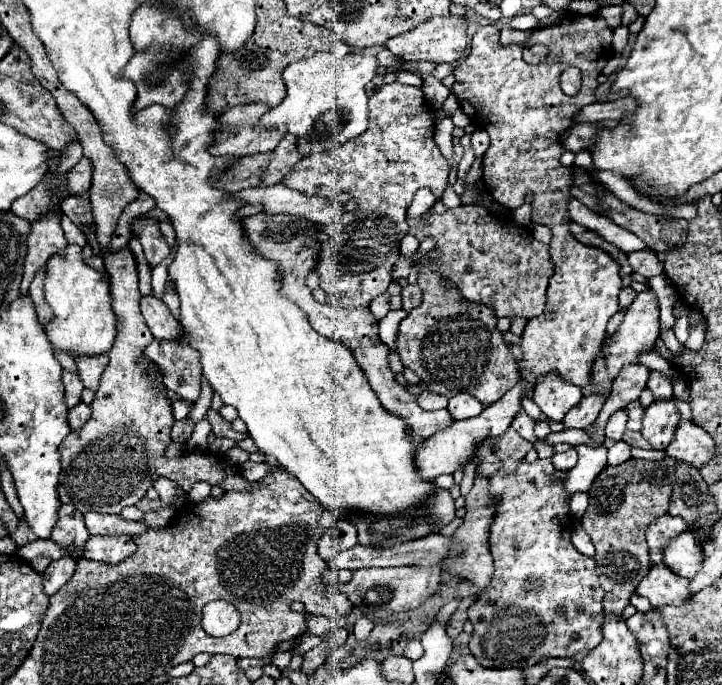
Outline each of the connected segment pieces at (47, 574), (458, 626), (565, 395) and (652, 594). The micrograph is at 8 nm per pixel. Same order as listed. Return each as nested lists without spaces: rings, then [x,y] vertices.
[[[62,556],[58,560],[52,560],[52,564],[42,574],[42,578],[44,578],[44,592],[48,596],[56,594],[70,580],[70,576],[74,574],[74,570],[76,570],[74,558]]]
[[[476,596],[462,598],[462,602],[460,602],[458,610],[452,614],[452,618],[450,618],[448,626],[446,626],[446,634],[448,634],[452,640],[462,632],[462,628],[464,628],[464,624],[466,624],[466,620],[468,620],[468,608],[470,608],[474,602],[476,602]]]
[[[546,374],[546,378],[540,378],[538,386],[534,386],[532,398],[550,420],[562,422],[566,412],[580,402],[582,390],[558,378],[558,374]]]
[[[664,564],[650,568],[648,576],[642,578],[642,582],[638,584],[636,594],[648,598],[654,608],[682,606],[684,602],[688,602],[692,598],[688,580],[680,578]]]

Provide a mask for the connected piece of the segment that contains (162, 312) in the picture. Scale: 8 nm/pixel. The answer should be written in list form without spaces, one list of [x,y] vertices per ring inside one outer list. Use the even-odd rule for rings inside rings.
[[[144,296],[140,300],[140,312],[154,338],[182,340],[180,322],[172,316],[172,312],[168,310],[168,306],[162,300],[158,300],[154,296]]]

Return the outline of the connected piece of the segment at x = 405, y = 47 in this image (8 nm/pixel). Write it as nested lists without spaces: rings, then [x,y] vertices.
[[[430,18],[406,34],[398,34],[386,42],[386,48],[402,60],[434,60],[434,62],[458,62],[466,50],[466,18]]]

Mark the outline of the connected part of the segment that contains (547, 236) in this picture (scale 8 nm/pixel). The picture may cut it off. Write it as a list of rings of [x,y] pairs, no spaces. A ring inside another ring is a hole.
[[[535,224],[532,228],[532,236],[540,242],[549,244],[552,238],[552,232],[547,226]]]

